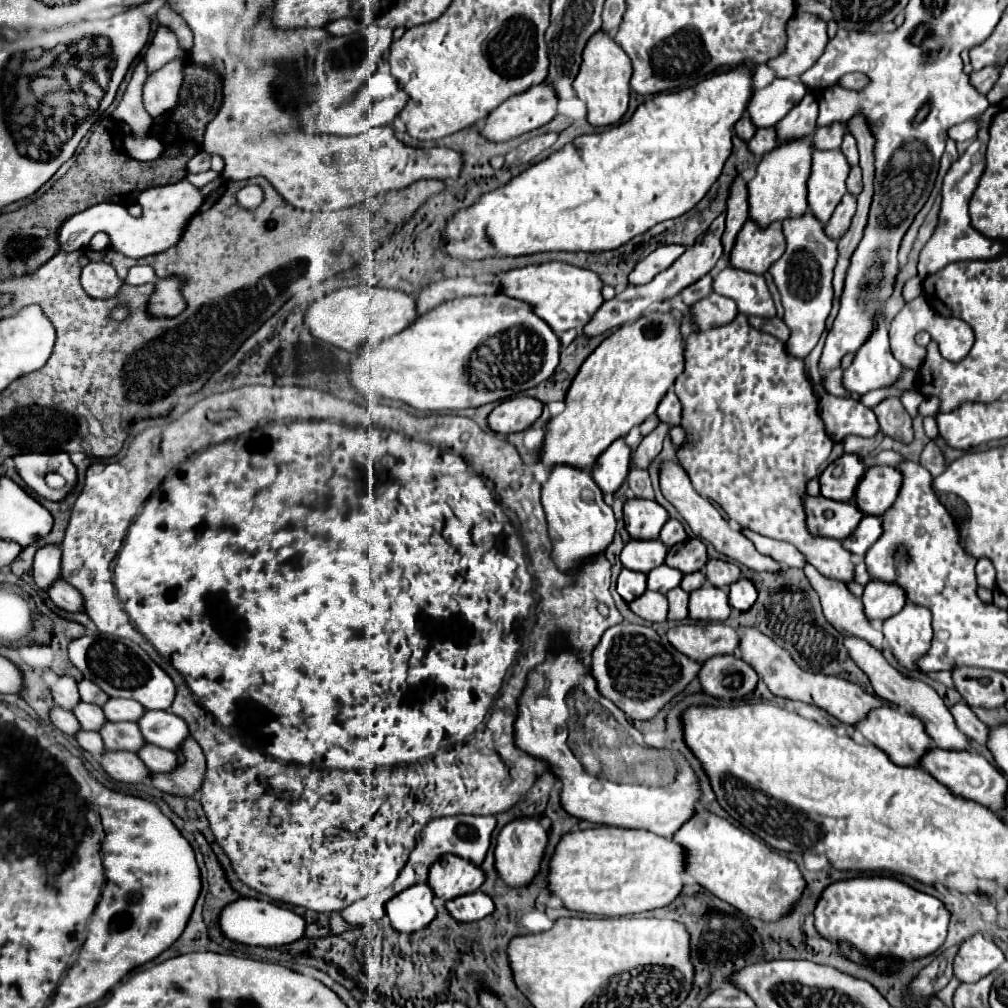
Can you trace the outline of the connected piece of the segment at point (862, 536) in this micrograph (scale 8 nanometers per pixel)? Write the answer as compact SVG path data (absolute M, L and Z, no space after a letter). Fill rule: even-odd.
M865 516L861 520L861 524L857 526L857 530L847 538L843 540L843 548L857 554L857 556L863 556L871 544L877 542L877 538L883 534L883 528L881 528L881 518L875 518L875 516Z

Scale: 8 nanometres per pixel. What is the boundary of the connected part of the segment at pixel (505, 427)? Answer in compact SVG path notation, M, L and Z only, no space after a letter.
M513 398L503 400L499 406L491 410L487 416L487 424L493 432L501 434L515 434L527 430L543 412L543 404L535 398Z

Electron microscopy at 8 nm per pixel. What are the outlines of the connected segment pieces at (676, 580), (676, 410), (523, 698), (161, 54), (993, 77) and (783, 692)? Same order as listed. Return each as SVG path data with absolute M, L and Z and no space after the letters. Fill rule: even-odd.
M661 564L659 568L649 572L647 588L655 590L655 592L661 592L661 594L667 594L669 590L673 590L675 586L681 584L681 578L683 578L683 574L679 570L669 568L667 564Z
M669 389L657 408L659 419L671 426L679 426L681 422L682 408L679 399L673 389Z
M551 652L547 658L535 666L527 684L517 702L517 720L515 720L515 746L525 750L529 756L545 762L555 778L561 782L561 806L565 812L579 820L587 820L593 824L617 826L617 828L633 828L633 830L649 830L657 836L671 838L691 814L695 814L695 806L699 800L699 782L691 770L691 766L677 756L677 776L675 782L665 788L649 788L649 786L629 786L615 784L601 778L595 778L585 772L581 762L573 756L567 746L567 704L565 698L573 688L583 688L589 694L599 694L597 682L591 676L591 666L585 660L579 660L573 652Z
M159 26L153 36L151 46L145 52L145 62L147 62L149 74L159 70L161 66L165 66L167 62L171 62L175 58L187 58L187 52L179 46L179 40L171 28Z
M987 66L987 68L971 74L971 84L973 84L979 92L987 94L987 92L993 88L993 84L997 82L999 74L1001 74L1001 66Z
M739 628L739 632L741 632L741 638L739 638L741 658L755 668L759 678L763 678L763 682L769 686L769 690L775 696L819 706L849 726L855 726L857 722L865 720L871 710L883 706L883 702L877 696L867 694L859 684L847 682L839 676L825 676L825 674L801 670L787 650L783 650L773 638L765 636L757 628Z

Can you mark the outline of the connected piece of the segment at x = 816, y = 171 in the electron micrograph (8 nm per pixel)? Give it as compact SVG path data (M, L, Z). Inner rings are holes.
M815 150L811 176L807 182L809 188L809 210L819 222L827 222L831 218L835 206L847 194L845 180L849 174L847 160L841 150Z

